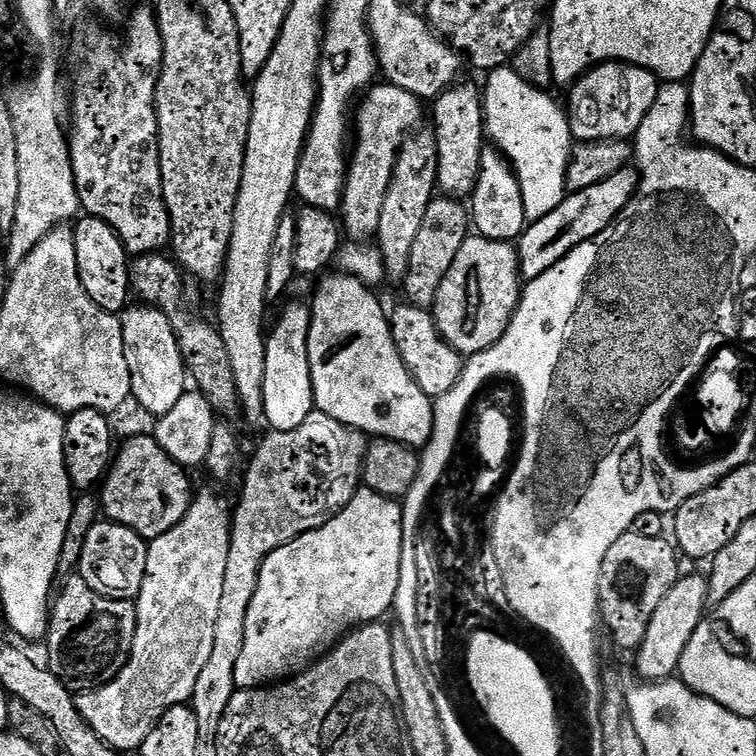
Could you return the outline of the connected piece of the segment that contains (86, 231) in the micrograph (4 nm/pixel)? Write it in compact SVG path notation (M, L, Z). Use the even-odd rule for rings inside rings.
M81 215L75 221L76 253L78 254L78 278L82 278L82 286L86 286L86 294L102 310L123 313L130 301L130 257L118 234L102 218Z

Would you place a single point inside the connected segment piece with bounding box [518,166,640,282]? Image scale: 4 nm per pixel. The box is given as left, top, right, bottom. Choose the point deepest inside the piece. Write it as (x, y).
(582, 215)

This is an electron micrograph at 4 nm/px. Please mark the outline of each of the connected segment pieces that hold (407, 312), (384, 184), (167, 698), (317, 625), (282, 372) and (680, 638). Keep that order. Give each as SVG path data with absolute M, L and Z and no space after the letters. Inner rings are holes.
M401 302L393 312L391 309L390 323L398 352L402 354L414 382L418 382L420 389L433 398L454 390L464 374L466 360L462 353L444 340L444 335L436 325L435 315L429 309L416 308L410 303Z
M380 82L367 93L368 101L360 112L360 125L356 132L360 141L350 156L345 175L343 202L340 218L345 235L355 243L371 241L381 225L382 207L393 180L400 149L404 141L417 131L422 101L398 86ZM369 95L369 96L368 96ZM372 237L372 238L371 238Z
M204 488L195 493L192 497L192 505L189 506L187 514L182 518L182 522L178 526L174 526L174 530L170 530L166 534L162 534L158 538L154 538L148 544L148 557L146 558L146 578L140 587L140 595L135 597L136 613L138 614L138 630L134 638L134 646L132 647L132 656L128 659L128 664L119 674L108 684L102 685L94 692L81 692L76 696L76 705L78 712L82 714L82 718L86 718L86 722L94 730L94 734L98 734L98 738L102 738L102 742L106 742L112 748L117 748L121 754L128 752L135 753L146 742L146 738L150 738L150 734L158 726L158 722L166 714L166 710L170 710L179 704L188 704L194 694L194 686L198 686L198 676L202 674L202 666L206 666L206 661L210 658L210 650L214 650L214 626L218 622L218 606L222 602L222 586L226 582L226 560L230 558L230 548L232 546L232 520L234 517L233 509L228 508L228 504L216 492Z
M367 490L357 491L356 497L354 497L354 499L351 500L351 502L349 502L348 505L346 505L346 507L338 513L338 515L330 517L330 519L327 520L327 522L320 528L315 528L306 534L302 534L298 538L294 538L289 544L282 546L278 550L274 550L268 555L268 557L266 557L262 570L260 571L260 577L258 578L258 586L254 590L254 602L250 602L250 610L246 610L246 642L242 642L242 654L238 658L238 666L234 670L234 682L236 683L237 689L243 690L245 688L262 688L271 685L273 682L284 682L291 677L299 676L300 673L312 667L316 661L321 660L324 656L327 656L328 653L331 652L332 649L335 648L336 645L339 644L349 632L357 628L362 628L365 624L374 624L383 621L385 619L384 615L386 615L387 612L389 615L389 613L393 611L392 603L396 597L396 591L398 590L398 578L400 577L400 567L402 566L402 550L404 549L404 540L406 537L406 531L404 531L404 516L406 520L406 512L403 512L403 510L396 504L399 503L397 503L397 501L390 496L383 496L377 492L370 492Z
M304 302L283 305L276 325L271 325L266 346L266 374L264 375L264 420L273 432L298 430L316 408L316 399L310 378L308 335L312 325L312 309Z
M681 575L670 590L670 594L666 594L662 606L654 610L654 618L650 620L650 630L646 630L646 638L635 653L636 668L644 675L645 681L659 682L669 679L679 669L682 654L686 654L686 646L690 638L694 638L694 630L698 630L700 621L705 619L708 607L707 575Z

